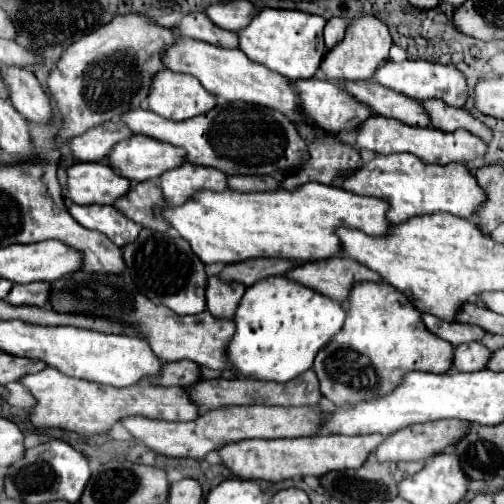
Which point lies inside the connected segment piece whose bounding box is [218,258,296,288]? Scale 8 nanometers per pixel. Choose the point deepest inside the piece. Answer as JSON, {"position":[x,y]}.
{"position":[251,271]}

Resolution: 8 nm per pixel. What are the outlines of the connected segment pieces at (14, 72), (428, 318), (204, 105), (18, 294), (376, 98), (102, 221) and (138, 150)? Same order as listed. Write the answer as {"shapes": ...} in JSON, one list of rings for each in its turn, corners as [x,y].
{"shapes":[[[[8,68],[4,72],[4,82],[10,90],[12,106],[34,124],[50,124],[52,122],[52,106],[50,98],[36,80],[34,72],[26,68]]],[[[424,314],[424,324],[426,328],[448,340],[452,346],[460,346],[460,344],[468,344],[468,342],[480,342],[484,338],[484,330],[478,326],[470,326],[470,324],[460,324],[460,322],[444,322],[432,314]]],[[[162,70],[156,74],[150,86],[148,104],[152,112],[164,118],[186,120],[212,110],[216,106],[216,96],[208,94],[204,86],[192,76]]],[[[30,282],[30,284],[14,284],[8,302],[14,306],[44,306],[48,302],[48,282]]],[[[360,80],[360,82],[342,82],[342,86],[356,100],[368,104],[380,116],[396,118],[400,122],[408,122],[410,126],[430,126],[428,114],[424,114],[424,106],[418,100],[404,98],[404,94],[396,94],[394,90],[386,90],[378,82]]],[[[74,204],[70,208],[70,214],[78,224],[106,234],[120,248],[126,246],[128,242],[134,242],[142,230],[140,224],[126,218],[114,206],[100,206],[100,204],[78,206],[78,204]]],[[[136,134],[116,144],[108,156],[108,164],[132,182],[156,180],[166,170],[172,170],[184,162],[184,152],[176,146],[156,142]]]]}

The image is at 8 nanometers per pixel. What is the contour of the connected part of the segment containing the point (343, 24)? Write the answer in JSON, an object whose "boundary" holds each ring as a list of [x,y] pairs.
{"boundary":[[[330,18],[326,28],[324,28],[324,42],[326,42],[326,48],[332,50],[346,34],[346,28],[348,28],[348,18]]]}

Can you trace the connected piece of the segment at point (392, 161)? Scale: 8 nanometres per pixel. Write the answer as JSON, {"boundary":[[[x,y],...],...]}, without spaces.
{"boundary":[[[376,154],[372,162],[356,170],[342,182],[344,190],[376,196],[390,204],[388,220],[392,224],[402,224],[412,216],[424,216],[432,212],[450,212],[460,218],[474,218],[480,206],[488,200],[474,174],[464,164],[426,164],[420,162],[414,154]]]}

